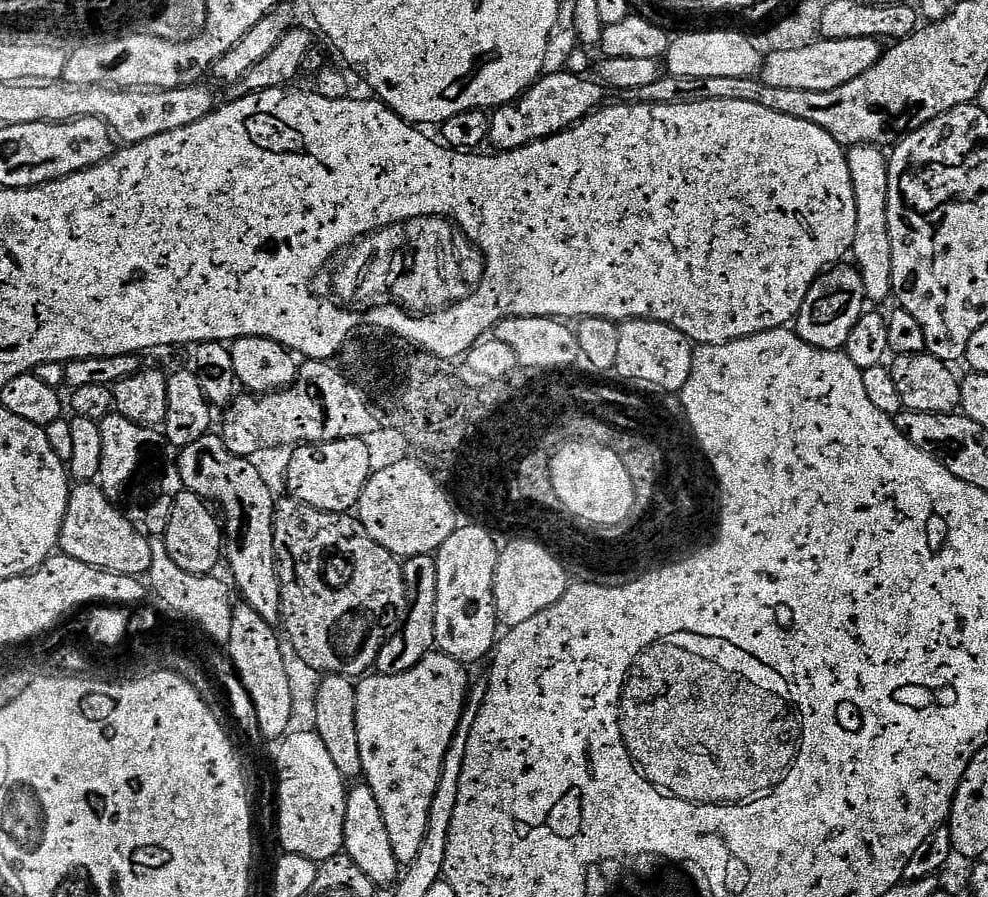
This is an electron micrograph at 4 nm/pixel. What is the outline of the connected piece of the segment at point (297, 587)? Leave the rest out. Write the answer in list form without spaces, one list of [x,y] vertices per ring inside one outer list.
[[[282,498],[276,500],[276,512],[275,512],[275,520],[273,522],[273,552],[272,557],[275,560],[276,565],[276,577],[278,578],[278,586],[280,587],[280,618],[282,621],[282,628],[285,628],[288,631],[288,640],[292,643],[292,648],[294,651],[300,655],[300,660],[304,664],[309,664],[312,668],[317,668],[320,671],[320,674],[336,674],[341,670],[344,670],[344,667],[347,666],[348,663],[351,662],[352,659],[355,658],[356,655],[359,654],[360,651],[364,648],[364,643],[368,640],[368,635],[372,632],[372,627],[375,626],[376,623],[379,622],[380,619],[384,616],[384,611],[387,610],[388,607],[392,604],[392,599],[395,598],[396,595],[399,594],[400,591],[405,591],[406,585],[404,583],[404,573],[402,571],[402,564],[397,557],[392,555],[390,550],[386,550],[382,546],[378,546],[378,542],[374,542],[374,538],[370,538],[365,534],[364,528],[360,525],[359,519],[355,515],[349,514],[347,511],[342,512],[327,512],[326,510],[318,510],[314,506],[310,506],[309,504],[303,504],[300,500],[295,498],[288,498],[289,500],[282,500]]]

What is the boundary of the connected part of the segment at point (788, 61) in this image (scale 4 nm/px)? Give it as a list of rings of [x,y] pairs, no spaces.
[[[820,38],[815,44],[802,50],[769,52],[763,57],[758,69],[758,79],[766,86],[782,87],[783,90],[830,91],[850,82],[851,79],[872,69],[882,55],[879,41],[850,38],[849,40],[826,40]]]

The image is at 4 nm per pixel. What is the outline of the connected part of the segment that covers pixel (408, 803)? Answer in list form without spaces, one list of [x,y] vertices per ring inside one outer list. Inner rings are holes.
[[[432,650],[427,655],[421,657],[419,662],[410,670],[396,673],[393,676],[371,674],[372,676],[366,677],[361,684],[357,683],[354,688],[354,711],[356,714],[356,730],[358,732],[358,750],[360,751],[362,776],[363,779],[368,779],[365,780],[366,787],[374,794],[374,798],[378,800],[378,810],[382,812],[382,818],[386,822],[386,834],[390,834],[390,846],[394,846],[396,860],[401,866],[407,866],[415,860],[416,856],[423,853],[426,848],[424,842],[426,843],[429,839],[428,819],[432,813],[434,794],[438,790],[440,776],[444,772],[444,759],[449,748],[453,747],[454,744],[452,734],[460,722],[460,715],[464,712],[464,699],[468,696],[468,676],[464,673],[464,668],[465,665],[454,657],[448,656],[445,652],[439,650]]]

